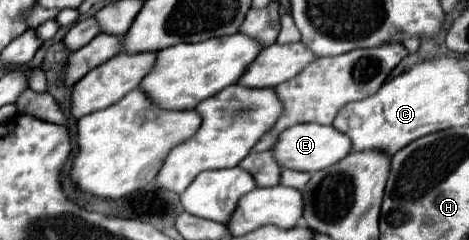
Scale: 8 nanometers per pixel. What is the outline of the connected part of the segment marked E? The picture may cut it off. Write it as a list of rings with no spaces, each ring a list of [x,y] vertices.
[[[318,123],[294,125],[292,129],[286,129],[280,135],[280,141],[274,145],[274,155],[284,169],[296,169],[296,171],[308,171],[308,173],[326,169],[328,165],[342,161],[350,153],[352,153],[352,141],[348,135],[340,133],[332,125],[318,125]]]

